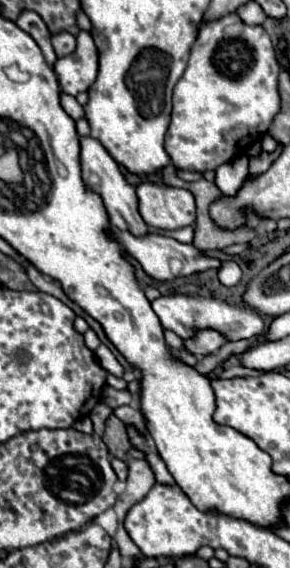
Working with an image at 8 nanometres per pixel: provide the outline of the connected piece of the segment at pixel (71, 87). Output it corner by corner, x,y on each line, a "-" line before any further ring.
78,32
76,50
56,62
56,74
60,80
60,88
72,96
76,96
78,92
86,92
94,84
98,76
98,50
88,32

